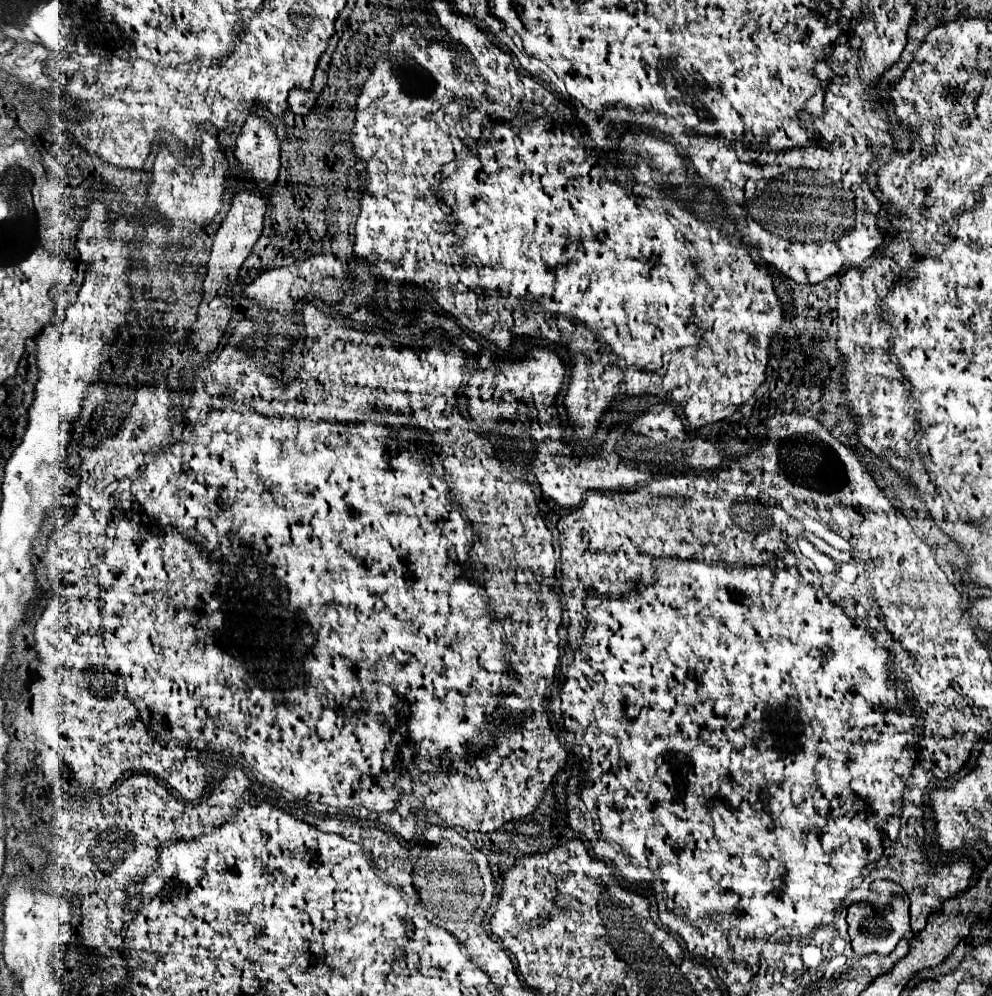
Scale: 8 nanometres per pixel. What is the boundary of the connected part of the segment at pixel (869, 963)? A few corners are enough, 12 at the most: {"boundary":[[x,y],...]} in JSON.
{"boundary":[[868,954],[862,962],[870,968],[870,980],[892,970],[892,956]]}

